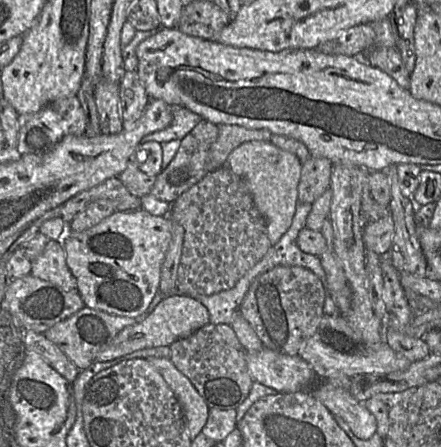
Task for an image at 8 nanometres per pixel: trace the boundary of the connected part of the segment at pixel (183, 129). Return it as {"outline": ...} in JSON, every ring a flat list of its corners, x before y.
{"outline":[[172,106,172,115,172,122,167,128,144,136,141,142,182,140,202,120,200,115,181,106]]}

